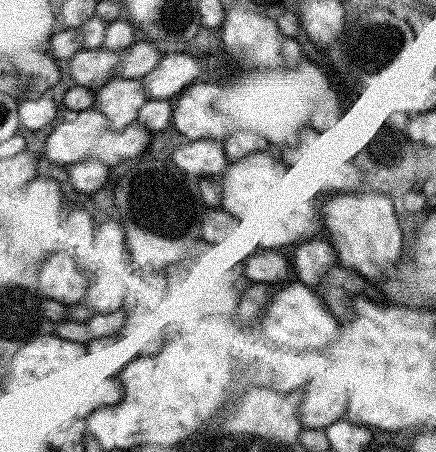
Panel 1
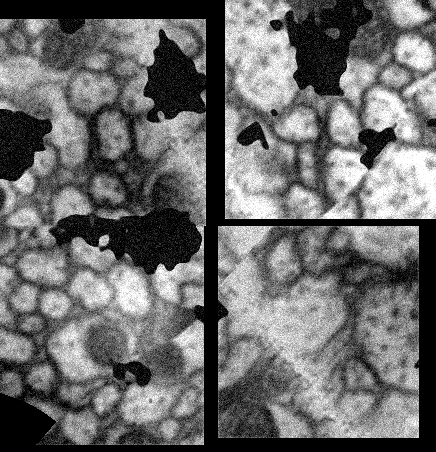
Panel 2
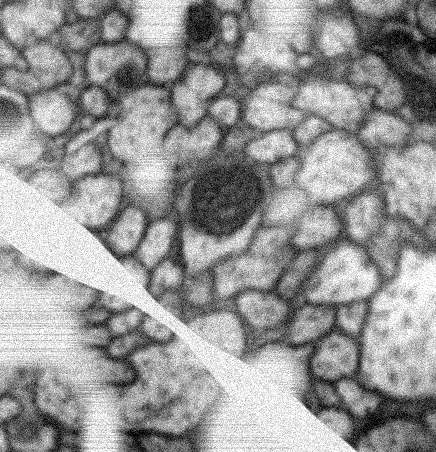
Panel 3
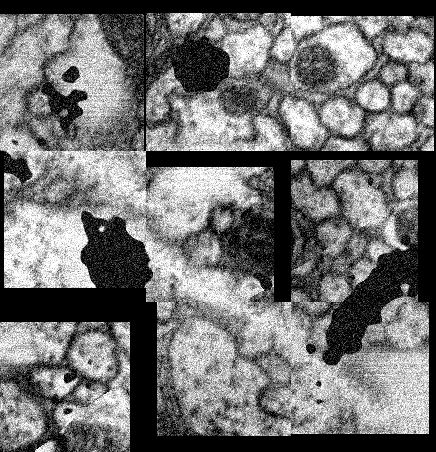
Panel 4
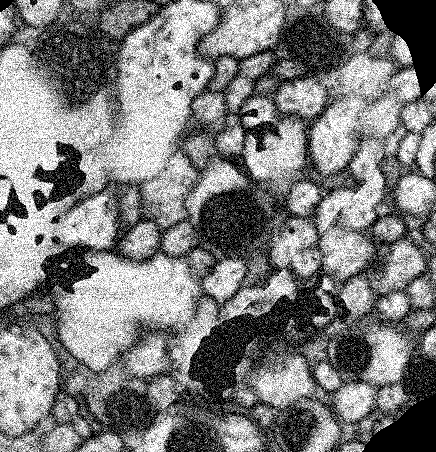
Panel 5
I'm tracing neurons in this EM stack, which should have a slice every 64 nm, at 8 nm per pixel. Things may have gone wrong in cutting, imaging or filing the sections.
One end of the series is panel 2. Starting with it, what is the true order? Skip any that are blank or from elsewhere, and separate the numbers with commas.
2, 4, 1, 5, 3

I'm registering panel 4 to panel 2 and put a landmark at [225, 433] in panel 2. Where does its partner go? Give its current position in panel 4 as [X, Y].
[158, 27]

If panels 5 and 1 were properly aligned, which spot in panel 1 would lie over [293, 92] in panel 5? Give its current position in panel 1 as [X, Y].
[67, 291]

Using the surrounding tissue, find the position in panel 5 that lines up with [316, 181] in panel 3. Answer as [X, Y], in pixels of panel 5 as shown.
[167, 272]

